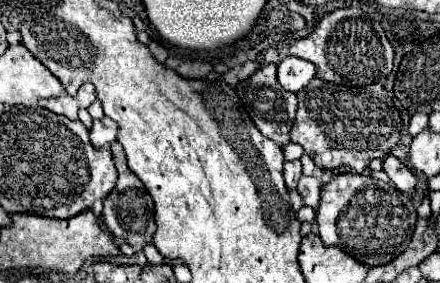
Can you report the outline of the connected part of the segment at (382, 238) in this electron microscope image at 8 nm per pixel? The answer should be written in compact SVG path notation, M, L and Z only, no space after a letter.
M338 174L330 184L324 184L316 210L322 242L342 248L366 266L388 264L402 254L410 244L416 220L416 208L406 194L398 192L392 182L382 182L366 174Z

